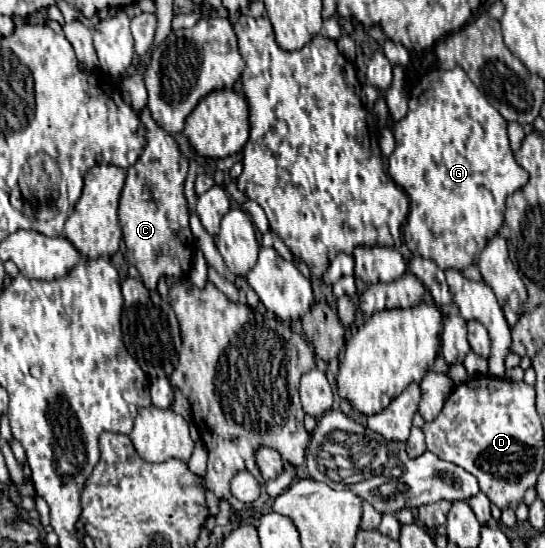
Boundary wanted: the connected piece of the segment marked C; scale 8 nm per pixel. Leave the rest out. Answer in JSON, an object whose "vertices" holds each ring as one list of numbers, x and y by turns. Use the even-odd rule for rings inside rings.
{"vertices":[[143,109,139,113,145,129,145,147,137,163,127,169,125,187,119,199,119,223,123,229,126,247,124,257,135,265,143,285,155,289,159,277,185,277,191,271,193,259,193,235,189,229,189,211,183,195,189,163,181,157,175,139,165,133]]}

